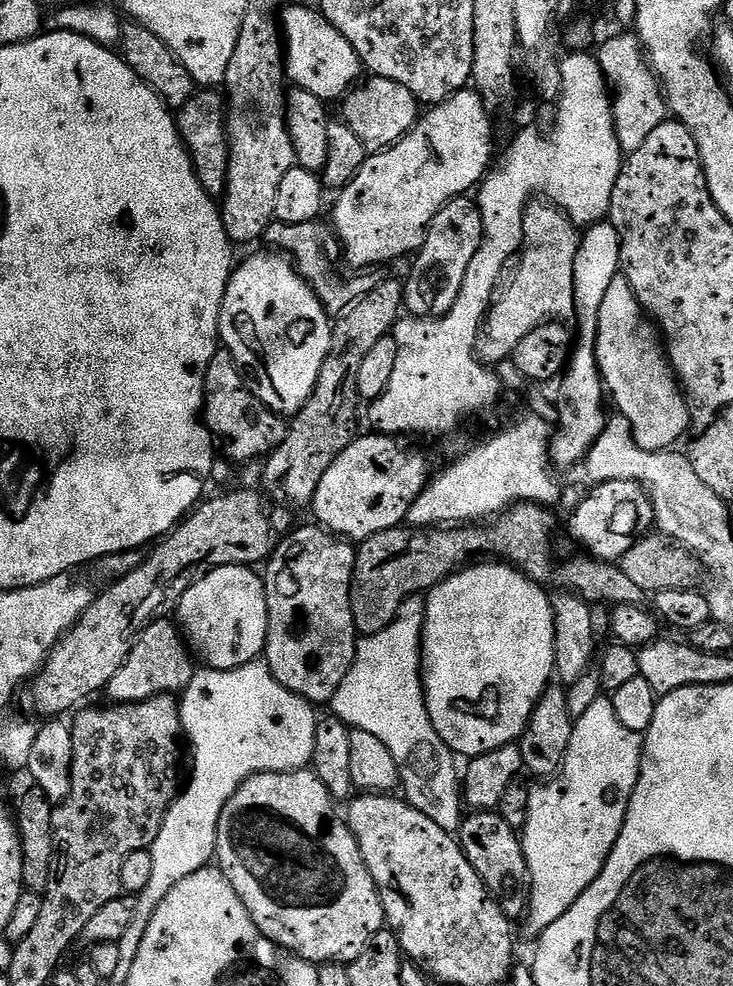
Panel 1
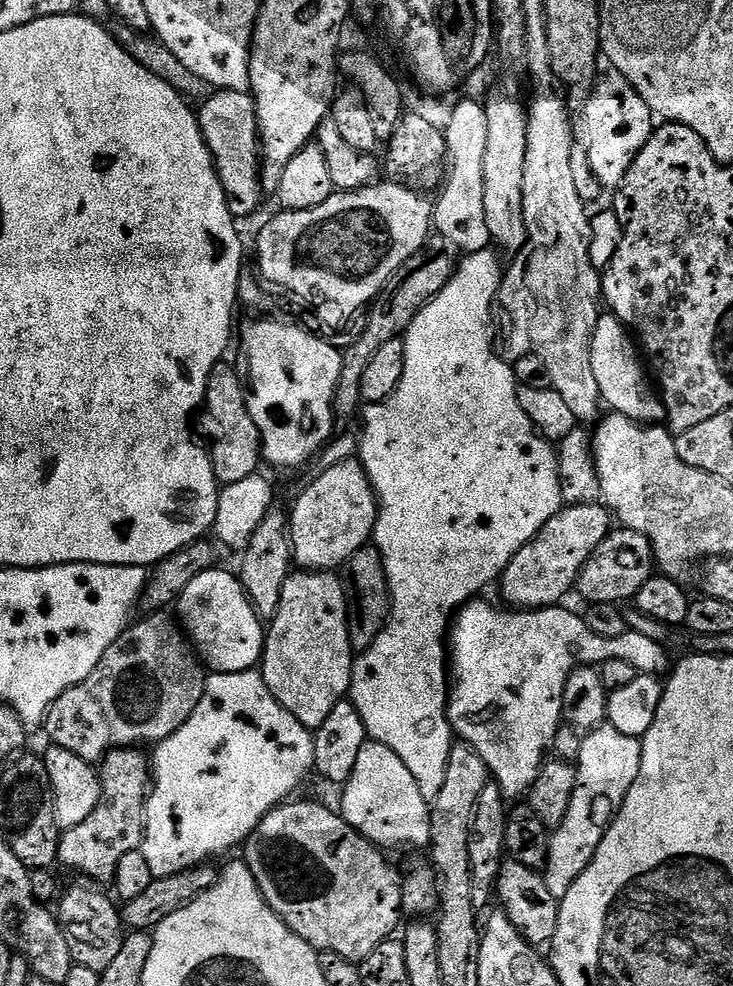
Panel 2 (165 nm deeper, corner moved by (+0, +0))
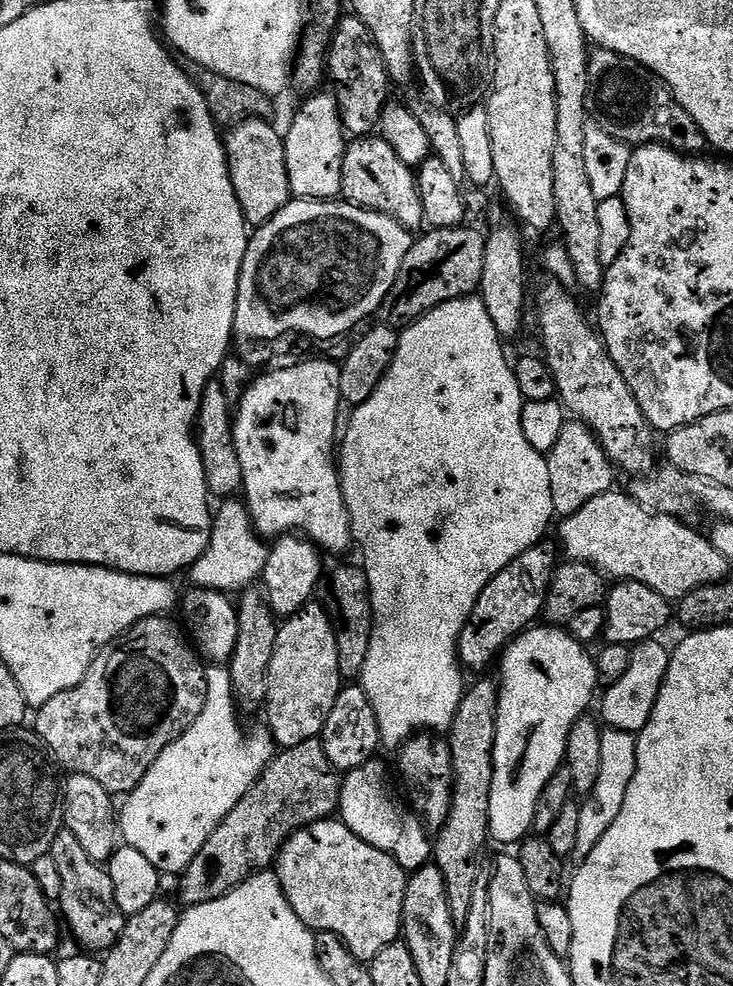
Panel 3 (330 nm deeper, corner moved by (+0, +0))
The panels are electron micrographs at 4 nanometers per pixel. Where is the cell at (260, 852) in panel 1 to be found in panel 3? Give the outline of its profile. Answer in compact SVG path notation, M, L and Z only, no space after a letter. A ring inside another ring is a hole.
M339 818L319 820L302 830L298 830L282 846L276 857L274 871L294 914L313 933L329 932L342 938L344 945L354 954L354 958L370 962L378 950L390 946L401 939L404 922L404 895L409 873L401 868L394 857L382 850L362 842Z

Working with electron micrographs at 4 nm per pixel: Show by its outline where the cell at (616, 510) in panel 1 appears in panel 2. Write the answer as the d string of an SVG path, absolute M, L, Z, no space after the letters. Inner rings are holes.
M603 503L569 504L538 530L538 534L512 561L504 567L504 575L498 581L500 592L504 595L505 605L516 610L550 608L561 603L560 600L576 587L576 580L584 563L598 550L598 546L607 538L614 520Z

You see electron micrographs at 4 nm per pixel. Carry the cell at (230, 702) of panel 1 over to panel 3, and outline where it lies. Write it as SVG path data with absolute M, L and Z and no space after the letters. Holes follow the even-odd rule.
M212 666L207 669L207 673L208 697L206 698L206 706L202 706L202 714L198 714L198 718L194 718L192 725L174 743L162 750L162 754L152 763L150 770L144 775L140 785L133 792L127 793L126 799L123 801L123 803L125 802L124 808L122 804L118 812L118 832L122 837L123 843L129 848L138 850L138 854L145 856L162 874L168 874L168 872L179 874L190 866L190 862L198 854L198 850L202 850L202 846L206 846L210 834L225 820L226 814L230 814L230 810L234 810L234 806L238 806L238 802L256 785L257 778L264 773L265 766L271 762L273 756L278 751L278 745L273 740L272 733L268 731L267 727L260 726L257 732L248 733L244 733L240 729L239 718L241 719L241 717L238 715L236 697L232 695L232 683L230 682L230 674L227 667Z

